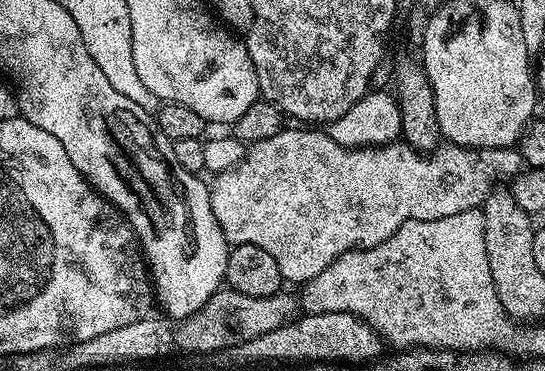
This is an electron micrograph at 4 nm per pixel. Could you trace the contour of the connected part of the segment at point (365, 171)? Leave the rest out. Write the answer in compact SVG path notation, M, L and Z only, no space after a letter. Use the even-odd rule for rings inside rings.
M299 129L303 131L278 131L273 137L265 137L265 141L257 141L246 148L245 158L233 169L220 171L210 180L211 208L213 217L217 217L217 225L221 225L221 233L228 244L248 243L257 245L257 249L265 249L269 257L277 261L281 269L281 277L288 284L302 285L308 283L321 269L325 269L337 257L346 251L367 248L379 245L387 238L392 237L397 229L401 228L410 219L417 221L437 221L437 217L453 217L453 213L465 213L474 207L482 208L486 198L494 187L500 186L501 181L511 181L524 170L525 164L515 147L457 147L454 145L439 145L434 151L424 153L417 151L404 141L392 141L377 147L342 147L333 141L323 129Z

